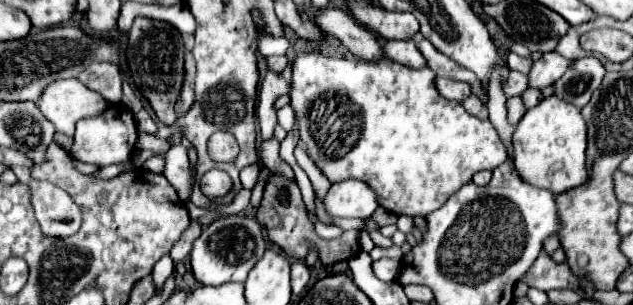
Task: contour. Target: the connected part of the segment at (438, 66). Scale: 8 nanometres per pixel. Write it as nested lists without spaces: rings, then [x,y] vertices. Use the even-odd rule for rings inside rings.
[[[417,33],[413,41],[415,41],[417,49],[423,53],[427,65],[429,65],[439,77],[451,77],[451,79],[455,79],[455,81],[467,81],[467,83],[471,83],[473,95],[477,95],[477,97],[483,101],[483,105],[487,105],[487,95],[481,91],[481,83],[479,83],[479,79],[475,79],[475,73],[473,73],[473,71],[467,71],[465,67],[459,67],[453,59],[449,59],[449,57],[443,55],[443,53],[439,53],[421,33]]]

